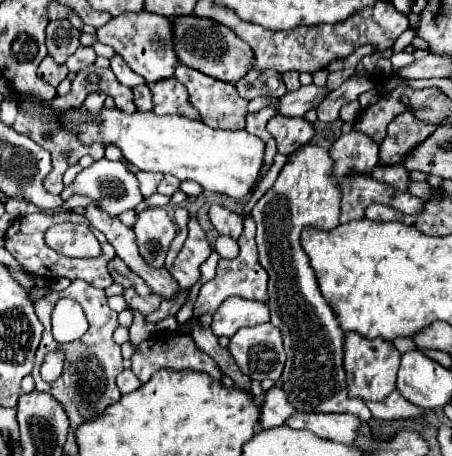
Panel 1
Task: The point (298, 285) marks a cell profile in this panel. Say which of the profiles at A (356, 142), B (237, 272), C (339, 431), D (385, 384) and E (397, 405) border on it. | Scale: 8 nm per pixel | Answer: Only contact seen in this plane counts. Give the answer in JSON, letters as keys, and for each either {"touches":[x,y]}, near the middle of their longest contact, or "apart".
{"A":{"touches":[334,166]},"B":{"touches":[258,257]},"C":{"touches":[330,412]},"D":{"touches":[346,374]},"E":{"touches":[368,408]}}

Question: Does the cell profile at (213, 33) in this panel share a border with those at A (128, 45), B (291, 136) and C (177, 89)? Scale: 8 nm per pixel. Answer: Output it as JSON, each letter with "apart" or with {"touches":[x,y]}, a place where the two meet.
{"A":{"touches":[173,40]},"B":"apart","C":"apart"}

